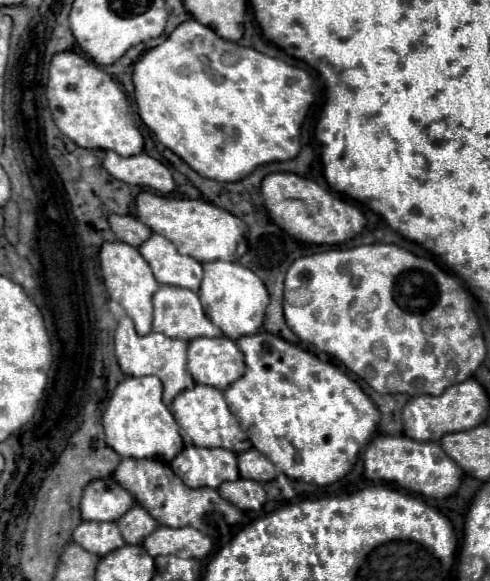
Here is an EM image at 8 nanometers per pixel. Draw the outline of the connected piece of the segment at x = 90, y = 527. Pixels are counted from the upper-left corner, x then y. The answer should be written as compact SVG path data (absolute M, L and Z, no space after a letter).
M82 522L72 532L72 540L98 556L106 556L108 552L124 546L124 538L116 522Z

